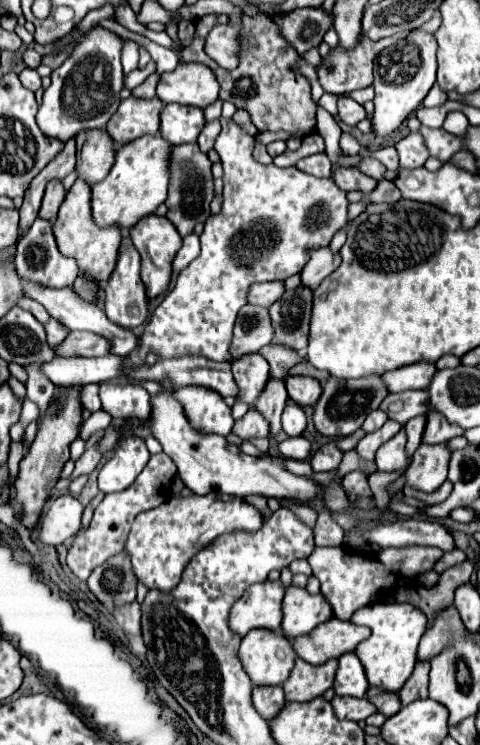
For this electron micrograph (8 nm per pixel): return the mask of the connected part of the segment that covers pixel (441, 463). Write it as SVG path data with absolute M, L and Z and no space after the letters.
M447 442L421 444L415 450L413 462L405 472L407 484L423 492L437 490L447 480L449 458L451 458L451 450L447 448Z

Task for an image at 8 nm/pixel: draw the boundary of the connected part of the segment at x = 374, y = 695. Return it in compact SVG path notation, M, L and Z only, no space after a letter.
M369 688L367 690L367 700L371 700L371 704L377 708L377 712L385 714L387 718L395 716L401 710L401 702L399 696L387 696L387 692L379 692L379 688Z

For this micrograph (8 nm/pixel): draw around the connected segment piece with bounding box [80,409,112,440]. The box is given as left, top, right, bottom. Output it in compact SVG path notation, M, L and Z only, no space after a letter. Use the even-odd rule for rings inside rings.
M99 410L91 414L91 416L83 423L81 427L80 437L83 440L93 433L106 429L112 421L112 417L104 410Z

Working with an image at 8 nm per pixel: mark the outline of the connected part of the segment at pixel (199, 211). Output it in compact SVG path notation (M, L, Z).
M179 144L171 146L169 156L169 196L165 200L169 212L167 220L177 228L181 236L191 232L197 222L205 222L209 216L209 204L213 200L213 176L211 176L211 162L207 154L199 150L197 144Z

